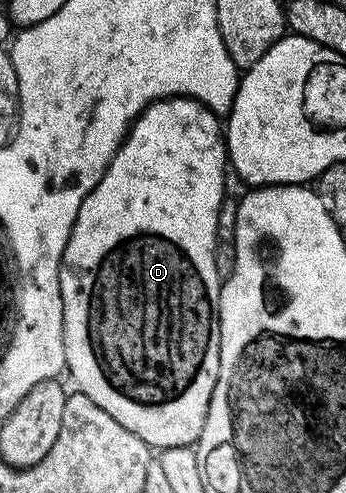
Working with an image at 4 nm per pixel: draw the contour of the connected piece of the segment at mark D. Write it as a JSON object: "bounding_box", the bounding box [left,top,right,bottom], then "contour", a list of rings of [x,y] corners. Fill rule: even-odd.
{"bounding_box":[60,96,226,448],"contour":[[[177,96],[175,98],[161,98],[159,102],[152,102],[139,116],[136,117],[129,130],[127,138],[120,143],[119,152],[112,157],[112,162],[105,170],[102,180],[93,188],[82,200],[82,208],[78,208],[78,216],[72,225],[72,231],[68,237],[66,248],[62,252],[60,261],[60,295],[62,296],[62,320],[64,321],[64,361],[66,363],[67,373],[72,373],[72,378],[76,381],[75,389],[79,393],[90,396],[102,412],[110,412],[122,428],[134,432],[149,446],[149,448],[174,448],[175,446],[192,446],[200,439],[202,428],[206,424],[206,412],[210,408],[210,396],[214,392],[214,384],[218,380],[218,364],[220,363],[220,288],[222,281],[218,276],[218,270],[215,267],[215,248],[218,241],[216,234],[216,221],[220,218],[220,201],[224,198],[224,168],[226,170],[226,147],[225,139],[222,137],[222,122],[212,111],[207,110],[203,102],[196,102],[192,98]]]}

